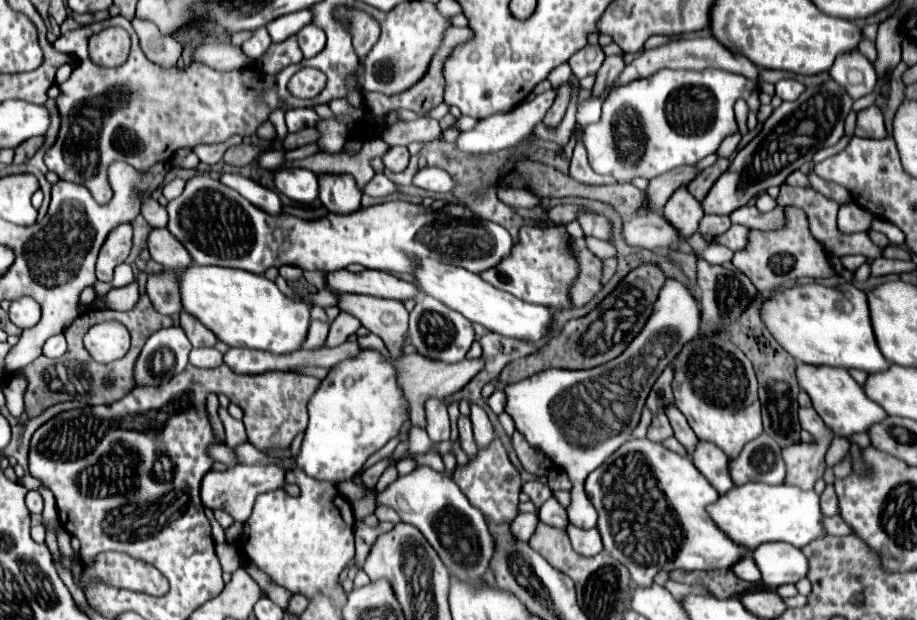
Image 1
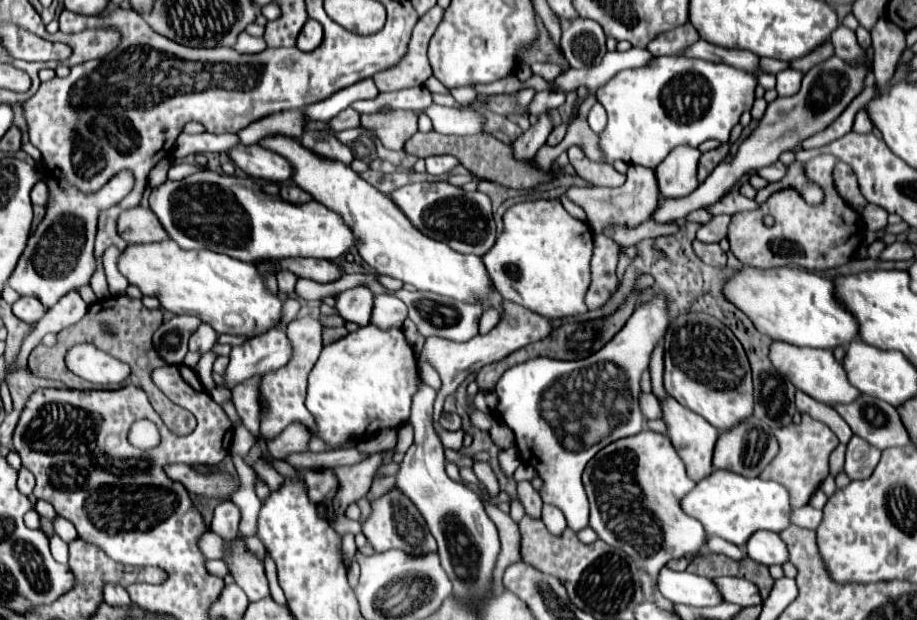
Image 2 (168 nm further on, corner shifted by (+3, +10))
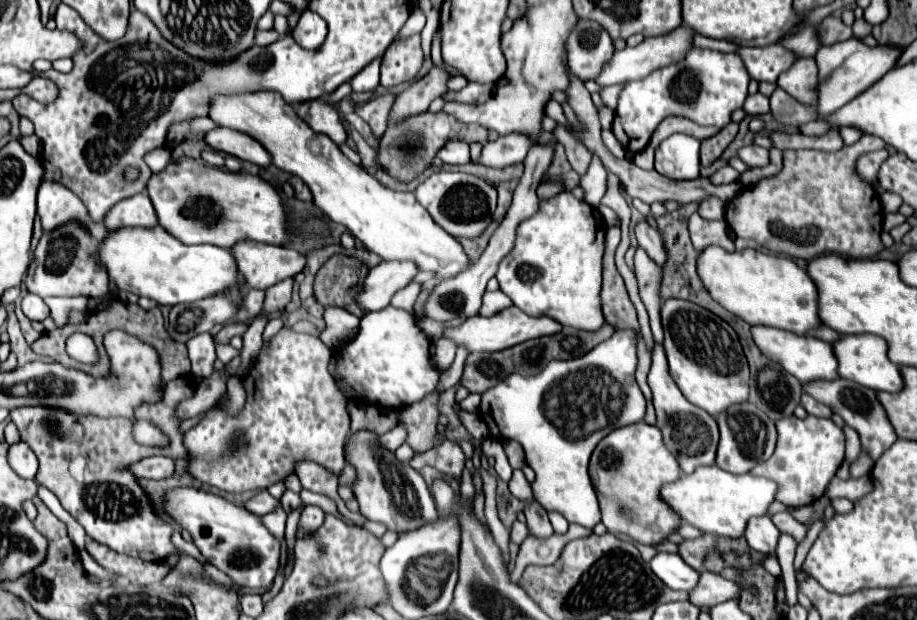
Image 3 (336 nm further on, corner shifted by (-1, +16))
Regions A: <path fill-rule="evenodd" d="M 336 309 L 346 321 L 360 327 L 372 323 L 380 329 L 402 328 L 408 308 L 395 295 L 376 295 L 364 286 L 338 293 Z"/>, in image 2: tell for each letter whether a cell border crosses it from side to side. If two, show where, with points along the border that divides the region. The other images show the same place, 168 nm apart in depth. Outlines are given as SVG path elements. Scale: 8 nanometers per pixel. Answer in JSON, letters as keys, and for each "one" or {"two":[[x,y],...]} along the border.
{"A":{"two":[[376,295],[371,306],[370,322]]}}

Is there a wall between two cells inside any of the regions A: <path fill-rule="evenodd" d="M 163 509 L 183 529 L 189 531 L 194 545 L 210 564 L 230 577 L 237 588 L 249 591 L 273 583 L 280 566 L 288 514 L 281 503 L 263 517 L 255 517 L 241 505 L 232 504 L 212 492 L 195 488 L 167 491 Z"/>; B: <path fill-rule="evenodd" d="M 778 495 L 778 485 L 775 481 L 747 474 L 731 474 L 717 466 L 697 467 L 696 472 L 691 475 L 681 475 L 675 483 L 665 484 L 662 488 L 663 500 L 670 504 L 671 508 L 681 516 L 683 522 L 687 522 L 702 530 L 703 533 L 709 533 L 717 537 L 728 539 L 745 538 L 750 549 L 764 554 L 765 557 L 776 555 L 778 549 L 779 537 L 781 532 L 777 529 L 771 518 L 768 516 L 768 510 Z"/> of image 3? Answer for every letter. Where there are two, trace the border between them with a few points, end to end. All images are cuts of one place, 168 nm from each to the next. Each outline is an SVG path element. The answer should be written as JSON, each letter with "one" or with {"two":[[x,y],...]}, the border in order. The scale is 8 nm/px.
{"A":{"two":[[260,517],[260,522],[281,544]]},"B":{"two":[[767,515],[754,516],[746,524],[744,536]]}}

